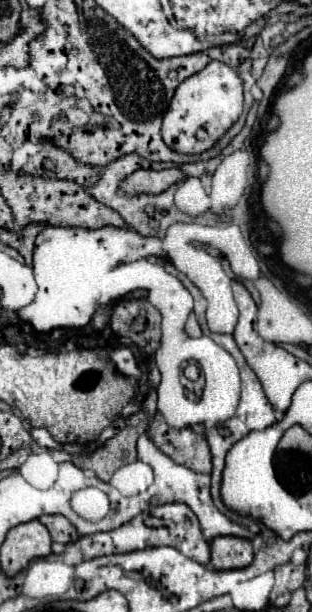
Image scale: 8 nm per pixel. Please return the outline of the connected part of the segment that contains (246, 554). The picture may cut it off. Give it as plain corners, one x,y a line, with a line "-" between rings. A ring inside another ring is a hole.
217,536
211,542
211,566
217,570
245,568
253,560
253,544
247,538

